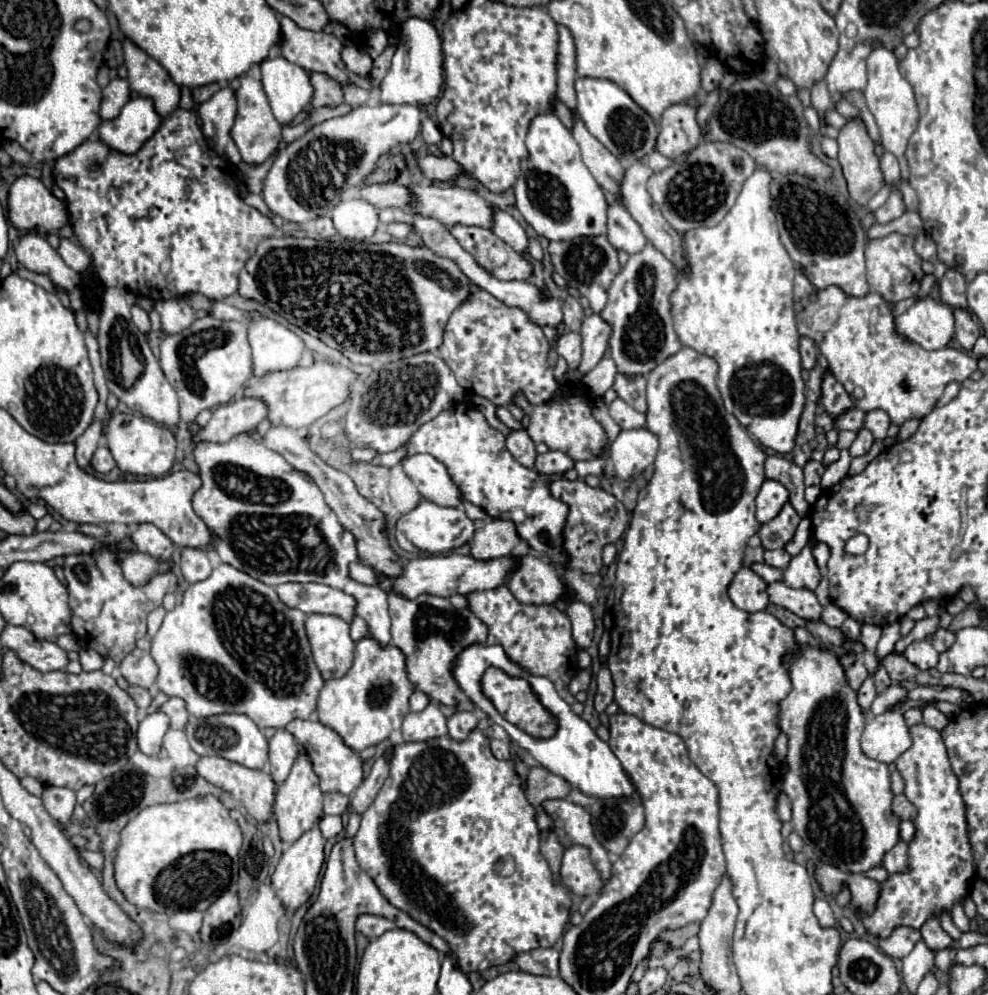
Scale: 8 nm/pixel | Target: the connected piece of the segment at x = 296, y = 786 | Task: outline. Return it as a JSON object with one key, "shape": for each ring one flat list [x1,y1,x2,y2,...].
{"shape":[[301,748,299,756,291,768,291,774,279,786,277,798,275,798,275,820,279,824,283,842,295,842,305,830,319,824,319,820,323,816,321,800,323,800,323,792,319,788,317,774,313,772,313,764,309,764,309,756,305,756,305,748]]}

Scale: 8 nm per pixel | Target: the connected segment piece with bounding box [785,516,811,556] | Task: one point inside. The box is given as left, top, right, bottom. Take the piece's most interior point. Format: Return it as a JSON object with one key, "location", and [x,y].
{"location":[803,532]}

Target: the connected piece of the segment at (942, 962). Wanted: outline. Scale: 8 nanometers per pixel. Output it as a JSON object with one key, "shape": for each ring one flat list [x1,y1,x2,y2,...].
{"shape":[[947,948,936,954,935,965,940,970,947,972,951,967,953,959,954,959,954,950,951,948]]}

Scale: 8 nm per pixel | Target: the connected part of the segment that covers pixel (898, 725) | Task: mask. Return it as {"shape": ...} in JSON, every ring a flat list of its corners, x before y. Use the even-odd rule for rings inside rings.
{"shape":[[891,710,875,716,873,720,869,718,861,738,861,748,865,756,891,764,905,750,911,748,913,740,909,736,909,726,905,724,903,712,905,710]]}

